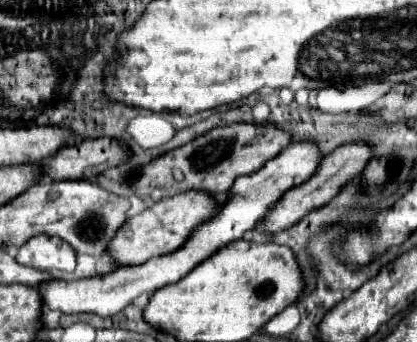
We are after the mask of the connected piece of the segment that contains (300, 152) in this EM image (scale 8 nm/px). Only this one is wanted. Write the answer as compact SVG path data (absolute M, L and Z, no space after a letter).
M301 140L295 144L289 144L285 150L277 154L277 158L269 160L259 172L241 176L235 180L231 194L227 202L221 206L215 218L201 224L191 238L175 252L163 254L161 258L151 258L149 262L141 266L129 266L129 270L115 270L105 276L93 276L93 278L79 278L79 280L51 280L41 284L41 298L47 308L61 310L65 314L79 314L79 312L91 312L99 314L103 318L119 314L127 304L131 304L137 296L143 292L155 292L157 288L165 284L173 284L181 280L189 270L193 270L197 264L201 264L205 258L217 252L217 248L243 238L247 230L253 230L259 220L271 210L271 206L293 186L309 180L313 172L317 170L321 162L321 152L315 142Z

